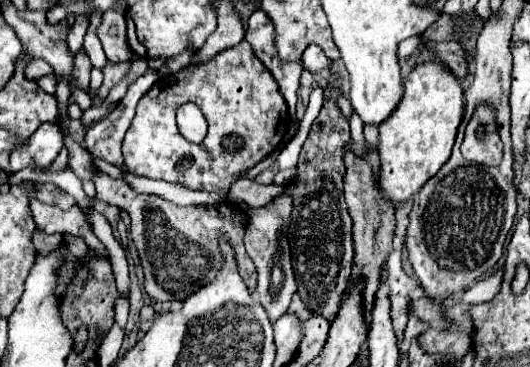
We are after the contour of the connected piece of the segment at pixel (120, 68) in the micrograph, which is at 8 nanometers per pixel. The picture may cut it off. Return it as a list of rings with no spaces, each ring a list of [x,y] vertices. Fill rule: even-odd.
[[[128,59],[128,61],[120,61],[120,63],[106,61],[106,65],[104,65],[104,69],[102,69],[102,73],[104,73],[104,83],[102,83],[98,95],[100,95],[100,97],[106,97],[108,91],[110,91],[118,81],[122,81],[122,79],[128,75],[130,65],[132,65],[130,59]]]

